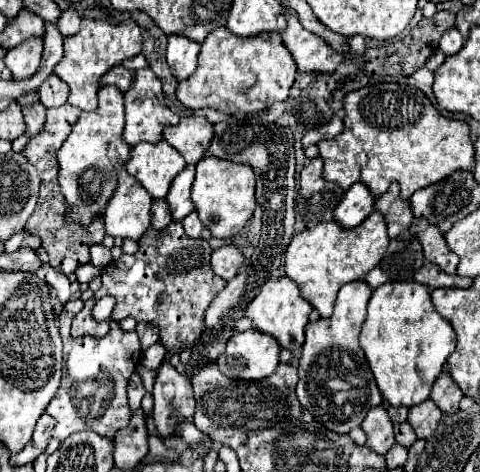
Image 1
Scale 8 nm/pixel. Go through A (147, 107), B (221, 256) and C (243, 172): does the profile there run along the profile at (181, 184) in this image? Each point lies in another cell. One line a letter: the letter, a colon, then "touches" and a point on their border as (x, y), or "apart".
A: apart
B: apart
C: touches (191, 186)

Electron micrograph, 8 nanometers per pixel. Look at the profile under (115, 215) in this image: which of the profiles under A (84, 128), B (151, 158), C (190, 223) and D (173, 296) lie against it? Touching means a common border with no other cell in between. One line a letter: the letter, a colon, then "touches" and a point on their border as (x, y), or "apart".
A: touches (115, 185)
B: touches (137, 180)
C: apart
D: touches (144, 233)

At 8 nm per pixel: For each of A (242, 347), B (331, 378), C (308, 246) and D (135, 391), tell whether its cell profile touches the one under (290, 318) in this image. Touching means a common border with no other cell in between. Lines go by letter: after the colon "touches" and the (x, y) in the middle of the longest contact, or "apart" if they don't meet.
A: touches (269, 334)
B: touches (304, 333)
C: touches (299, 290)
D: apart

